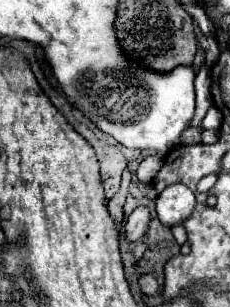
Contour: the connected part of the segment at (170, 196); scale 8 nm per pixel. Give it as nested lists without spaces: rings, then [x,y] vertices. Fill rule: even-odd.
[[[171,184],[159,194],[155,204],[157,216],[165,226],[183,224],[195,208],[195,194],[183,184]]]

